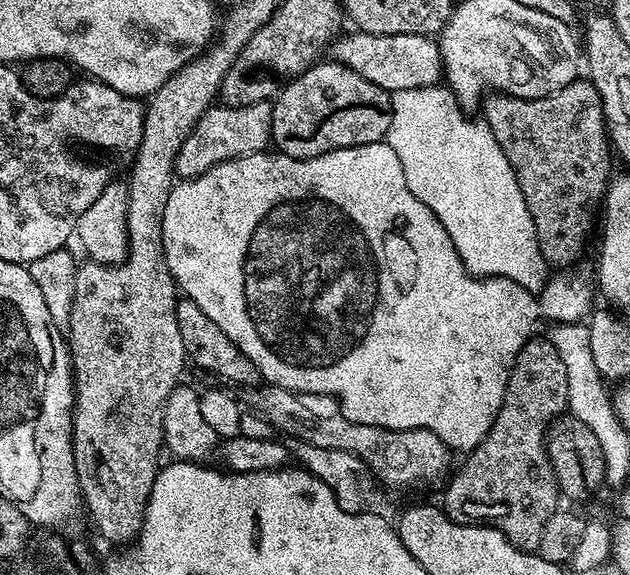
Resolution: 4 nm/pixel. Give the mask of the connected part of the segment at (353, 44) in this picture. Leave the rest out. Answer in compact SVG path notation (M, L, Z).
M359 30L341 35L331 45L330 56L335 63L345 64L354 74L362 74L366 82L382 86L388 93L411 88L431 88L442 80L444 63L440 60L440 45L431 35L370 34Z

